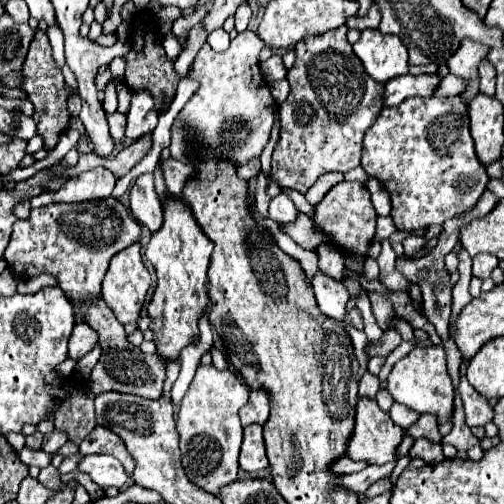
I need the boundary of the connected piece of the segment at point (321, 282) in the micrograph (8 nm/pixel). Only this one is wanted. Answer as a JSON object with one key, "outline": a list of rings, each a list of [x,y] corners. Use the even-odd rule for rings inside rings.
{"outline":[[[317,269],[317,273],[313,275],[313,281],[311,281],[311,287],[315,291],[319,309],[327,317],[333,317],[335,321],[343,321],[345,305],[349,301],[349,293],[347,293],[345,285]]]}

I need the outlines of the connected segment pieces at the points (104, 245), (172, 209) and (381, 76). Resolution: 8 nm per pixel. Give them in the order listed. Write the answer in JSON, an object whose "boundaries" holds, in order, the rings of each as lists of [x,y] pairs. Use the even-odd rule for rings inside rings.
{"boundaries":[[[[113,197],[97,199],[97,205],[51,203],[31,209],[29,219],[15,221],[11,241],[5,249],[5,261],[19,277],[51,273],[57,277],[67,299],[77,301],[101,293],[101,281],[111,257],[139,241],[139,235],[141,225]]],[[[167,199],[163,205],[165,223],[153,233],[145,257],[153,263],[157,275],[157,289],[149,305],[149,317],[153,331],[153,341],[157,345],[157,355],[165,361],[177,361],[183,347],[199,339],[199,319],[203,317],[209,295],[207,295],[207,269],[213,243],[207,241],[205,233],[199,229],[191,209],[179,199]]],[[[365,29],[361,31],[361,39],[353,45],[353,51],[361,59],[365,71],[379,83],[387,83],[409,71],[407,47],[397,35],[383,35],[377,29]]]]}

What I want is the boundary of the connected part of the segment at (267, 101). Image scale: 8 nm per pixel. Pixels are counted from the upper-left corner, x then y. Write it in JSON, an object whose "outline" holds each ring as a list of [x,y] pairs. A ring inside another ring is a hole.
{"outline":[[[247,29],[239,33],[231,41],[231,47],[223,53],[215,53],[209,43],[201,47],[187,75],[189,79],[197,79],[201,87],[185,103],[183,111],[173,123],[169,145],[171,157],[189,161],[189,145],[231,159],[237,165],[243,165],[249,159],[261,155],[269,141],[275,115],[275,103],[271,103],[271,93],[259,67],[258,56],[264,46],[263,41]]]}

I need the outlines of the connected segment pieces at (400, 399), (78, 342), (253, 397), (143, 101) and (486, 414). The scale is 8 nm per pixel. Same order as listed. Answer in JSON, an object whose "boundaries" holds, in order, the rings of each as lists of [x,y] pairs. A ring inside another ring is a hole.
{"boundaries":[[[[433,345],[427,349],[419,349],[419,347],[411,349],[403,359],[399,359],[393,365],[387,379],[387,391],[393,395],[397,403],[407,405],[417,413],[433,413],[437,415],[439,423],[449,421],[453,415],[453,385],[447,373],[443,347]]],[[[77,321],[71,333],[71,339],[69,339],[69,357],[81,359],[97,345],[97,339],[99,335],[85,321]]],[[[251,391],[249,393],[249,403],[245,407],[239,409],[239,417],[241,417],[241,425],[265,425],[267,417],[269,417],[269,393],[265,391]]],[[[147,91],[133,93],[131,109],[127,113],[125,137],[134,141],[147,133],[153,133],[157,125],[157,111],[153,107],[153,97]]],[[[463,377],[459,385],[459,395],[465,405],[465,415],[467,415],[467,425],[477,427],[477,425],[487,425],[493,419],[493,407],[487,403],[485,397],[481,397],[469,381]]]]}

